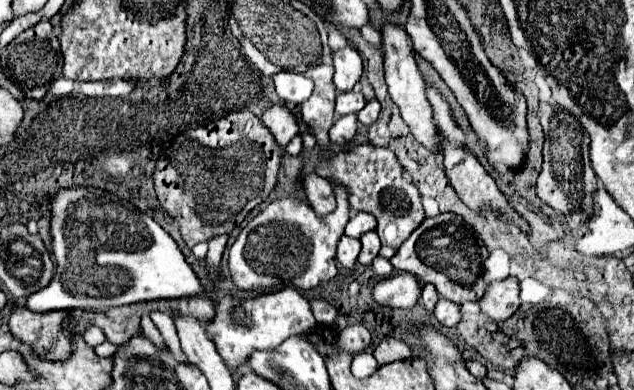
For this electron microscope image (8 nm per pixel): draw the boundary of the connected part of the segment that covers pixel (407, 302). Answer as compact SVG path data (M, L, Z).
M399 273L389 279L383 279L373 289L373 299L379 305L411 309L421 293L419 281L411 273Z

